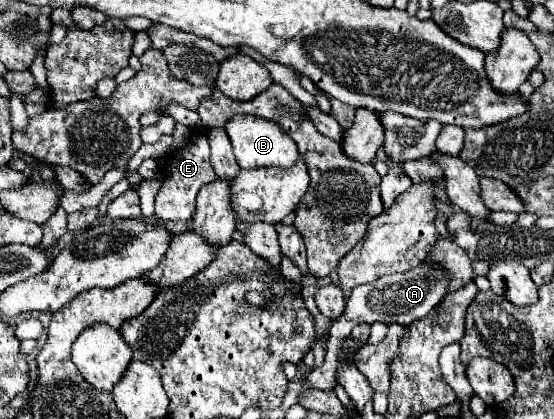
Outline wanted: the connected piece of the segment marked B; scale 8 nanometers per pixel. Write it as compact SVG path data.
M233 116L225 130L227 130L229 138L231 138L237 164L243 170L253 170L253 168L289 170L299 160L297 144L283 130L279 130L277 124L271 124L271 122L263 120L263 118L257 118L257 116Z

